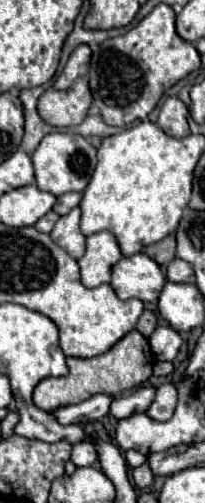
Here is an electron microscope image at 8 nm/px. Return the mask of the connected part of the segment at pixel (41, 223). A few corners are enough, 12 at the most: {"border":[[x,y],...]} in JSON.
{"border":[[48,212],[36,222],[36,230],[50,232],[60,216]]}

